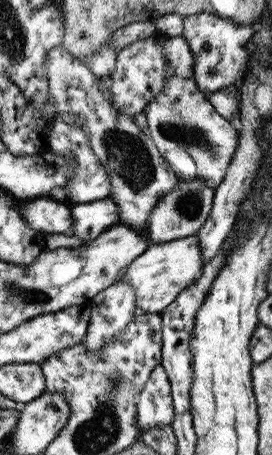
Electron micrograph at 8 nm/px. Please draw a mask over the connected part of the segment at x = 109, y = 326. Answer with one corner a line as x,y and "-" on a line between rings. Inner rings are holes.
117,279
91,299
92,313
82,340
88,352
100,352
133,320
137,296
131,283

